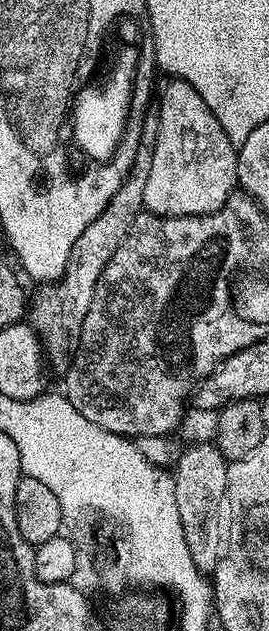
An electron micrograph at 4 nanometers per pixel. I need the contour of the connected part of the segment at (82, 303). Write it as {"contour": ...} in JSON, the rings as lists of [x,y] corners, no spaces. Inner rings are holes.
{"contour":[[[144,114],[141,119],[141,124],[140,145],[135,154],[131,171],[125,177],[121,189],[117,189],[117,193],[111,198],[107,208],[92,221],[89,225],[89,229],[85,229],[85,233],[81,233],[81,237],[77,237],[77,245],[73,245],[73,251],[69,253],[67,268],[61,278],[55,280],[54,283],[40,286],[38,288],[39,292],[33,295],[29,303],[29,322],[31,326],[35,328],[35,332],[39,334],[39,338],[43,344],[46,366],[50,368],[50,370],[52,367],[57,373],[56,376],[59,377],[66,375],[67,370],[71,368],[71,362],[77,353],[79,342],[81,341],[81,329],[85,325],[85,313],[89,313],[89,301],[93,301],[93,293],[97,289],[97,281],[101,277],[105,265],[109,265],[109,257],[113,257],[113,253],[117,253],[117,245],[121,241],[125,241],[125,237],[129,233],[133,221],[137,216],[144,214],[145,211],[143,206],[145,177],[149,177],[149,165],[153,161],[153,149],[155,148],[157,129],[159,128],[158,114]]]}

